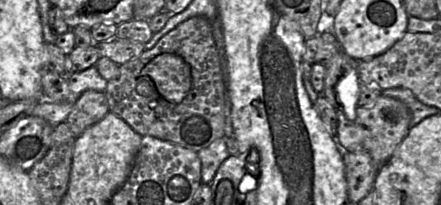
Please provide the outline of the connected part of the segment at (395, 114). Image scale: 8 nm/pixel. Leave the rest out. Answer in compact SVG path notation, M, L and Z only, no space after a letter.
M379 95L373 105L357 106L356 117L354 120L349 120L343 112L343 106L341 110L337 111L338 127L336 137L340 144L345 147L349 152L366 151L370 154L374 160L376 166L381 167L384 165L395 152L396 148L407 136L410 130L411 111L403 102L383 95Z

